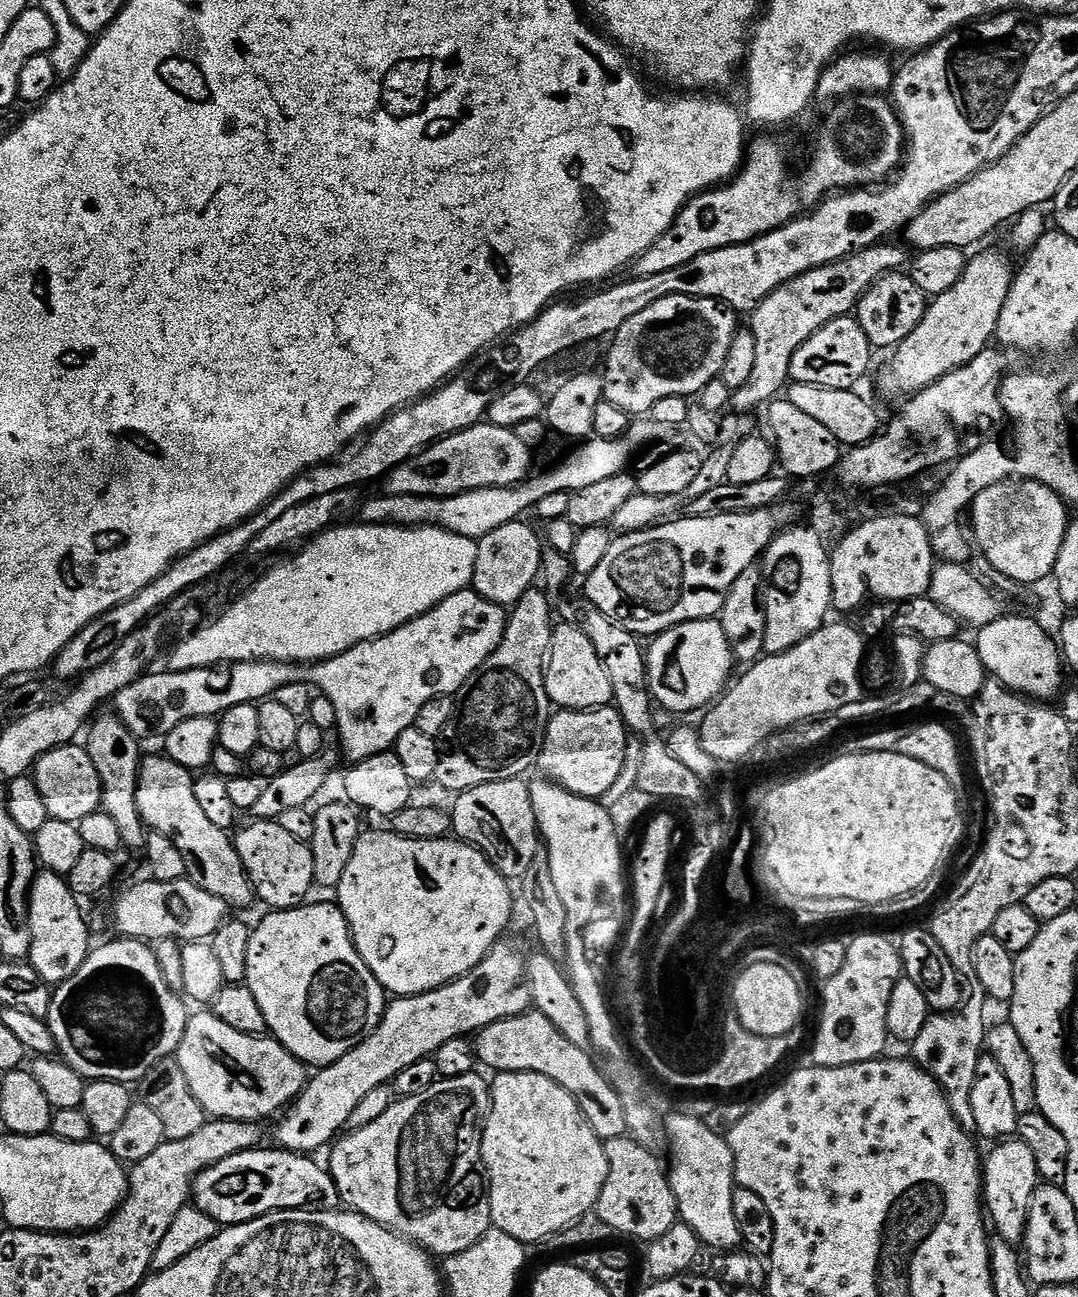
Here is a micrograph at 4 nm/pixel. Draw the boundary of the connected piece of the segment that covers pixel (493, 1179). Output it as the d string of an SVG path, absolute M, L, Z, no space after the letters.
M501 1072L491 1077L490 1091L492 1102L479 1137L492 1227L502 1230L502 1234L510 1234L510 1238L518 1238L525 1246L551 1241L595 1209L608 1173L604 1141L596 1137L578 1102L558 1082L550 1082L542 1074Z

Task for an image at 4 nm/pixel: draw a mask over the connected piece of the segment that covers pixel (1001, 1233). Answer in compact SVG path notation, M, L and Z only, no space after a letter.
M1019 1138L999 1141L993 1148L996 1149L982 1160L982 1204L991 1227L996 1227L995 1235L1016 1246L1024 1239L1032 1199L1042 1183L1038 1162L1034 1162L1030 1146Z

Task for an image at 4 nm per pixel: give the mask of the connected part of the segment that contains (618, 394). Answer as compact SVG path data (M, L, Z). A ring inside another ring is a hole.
M689 296L662 298L658 302L654 302L654 306L646 306L646 310L642 310L642 314L634 314L634 318L630 318L630 322L626 322L626 326L622 326L616 331L616 335L611 337L609 344L612 345L608 348L608 361L604 364L604 372L602 371L604 382L603 399L607 403L613 404L618 410L627 412L629 417L640 418L645 414L651 413L655 409L656 404L662 402L662 398L695 397L710 381L717 379L721 375L723 364L727 362L727 355L730 352L731 344L738 333L736 320L738 320L737 313L729 310L725 305L714 300L699 300L698 298L690 298Z

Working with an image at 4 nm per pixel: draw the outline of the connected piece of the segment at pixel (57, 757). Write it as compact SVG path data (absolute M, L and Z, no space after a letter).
M75 743L65 748L50 750L36 762L34 779L38 794L42 794L42 802L46 802L46 810L53 820L79 824L86 814L101 811L102 786L98 778L98 770L94 770L94 762L90 762L87 747L76 748Z

